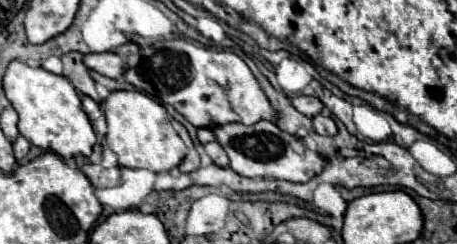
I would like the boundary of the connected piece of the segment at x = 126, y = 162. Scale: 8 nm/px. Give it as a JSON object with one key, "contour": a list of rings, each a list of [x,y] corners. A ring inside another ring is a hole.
{"contour":[[[117,90],[101,104],[107,118],[107,144],[119,156],[119,164],[125,168],[147,168],[153,172],[171,170],[185,158],[185,144],[171,126],[171,118],[165,106],[139,90]]]}

